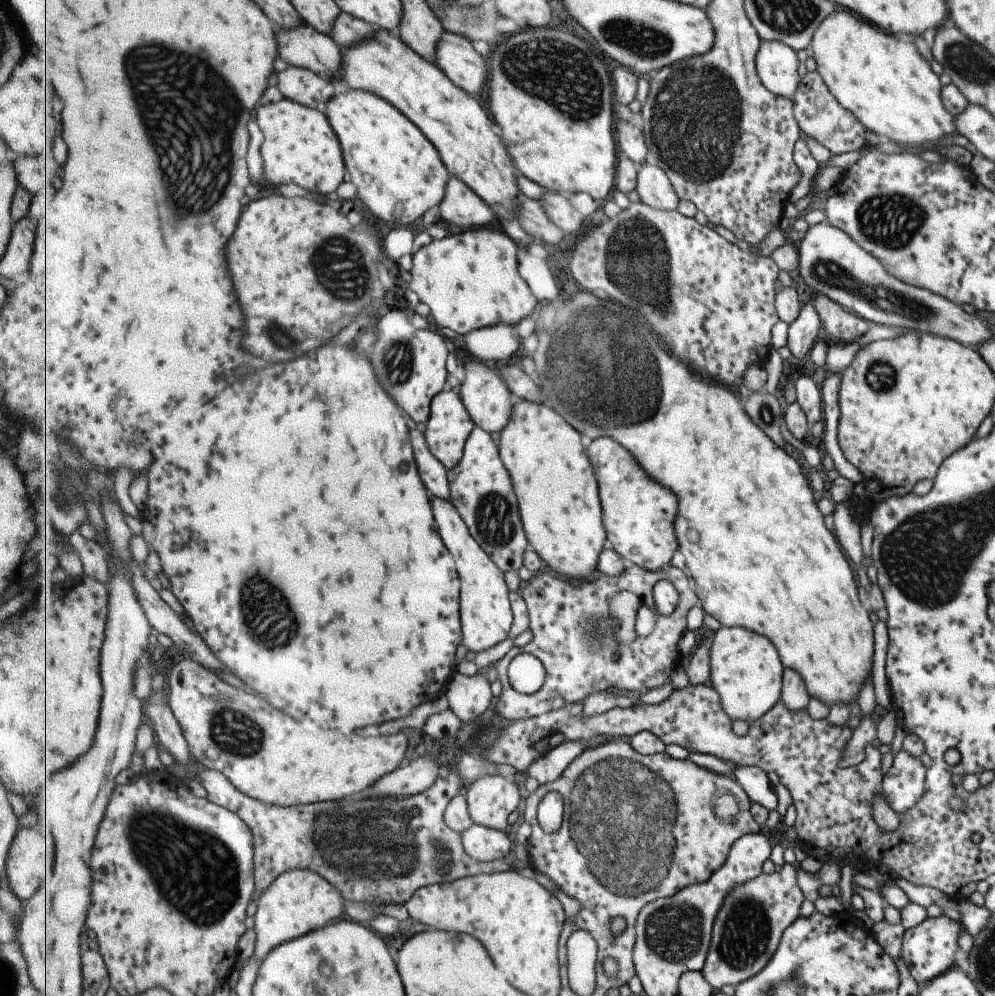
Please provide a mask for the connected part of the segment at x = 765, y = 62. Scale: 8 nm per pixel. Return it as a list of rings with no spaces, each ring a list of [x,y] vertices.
[[[763,41],[757,61],[762,83],[773,94],[792,100],[802,82],[797,51],[784,42]]]

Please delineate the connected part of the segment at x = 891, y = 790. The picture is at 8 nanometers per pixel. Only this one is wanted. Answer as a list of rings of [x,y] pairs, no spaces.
[[[900,749],[892,756],[892,764],[882,778],[882,796],[889,808],[900,814],[909,810],[924,793],[925,767],[917,757]]]

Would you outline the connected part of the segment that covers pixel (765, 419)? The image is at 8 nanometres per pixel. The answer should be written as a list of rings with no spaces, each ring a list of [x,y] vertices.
[[[766,389],[752,392],[747,398],[747,412],[751,418],[755,418],[755,422],[759,422],[759,426],[763,426],[763,430],[767,430],[777,444],[785,446],[786,441],[781,432],[784,416],[779,398]]]

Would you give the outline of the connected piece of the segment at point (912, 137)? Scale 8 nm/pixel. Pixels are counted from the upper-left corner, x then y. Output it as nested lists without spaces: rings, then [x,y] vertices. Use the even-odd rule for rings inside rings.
[[[835,10],[835,12],[828,14],[819,23],[819,26],[817,26],[815,32],[812,34],[808,50],[809,55],[815,60],[817,74],[822,75],[822,81],[826,83],[830,93],[834,95],[837,101],[850,111],[863,126],[866,126],[867,130],[877,134],[878,140],[888,140],[891,138],[891,140],[902,142],[903,144],[925,144],[925,142],[933,142],[933,140],[941,138],[943,134],[957,134],[952,123],[952,114],[948,113],[941,104],[940,90],[942,86],[939,85],[939,77],[931,71],[928,61],[923,59],[918,53],[911,39],[909,39],[909,42],[899,40],[899,38],[895,38],[895,36],[889,36],[889,34],[881,32],[879,28],[875,28],[871,23],[861,20],[861,18],[855,18],[855,14],[851,14],[851,12],[847,12],[847,10]]]

